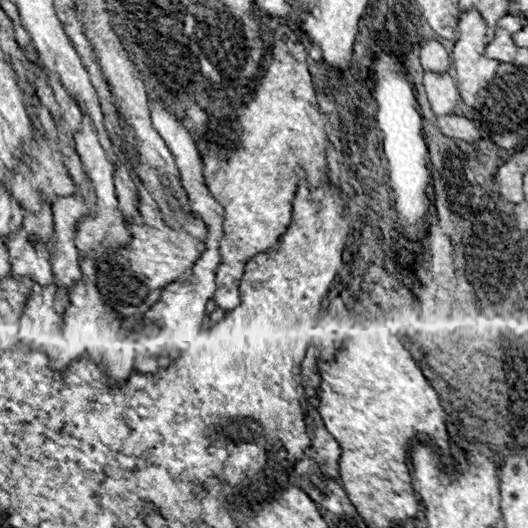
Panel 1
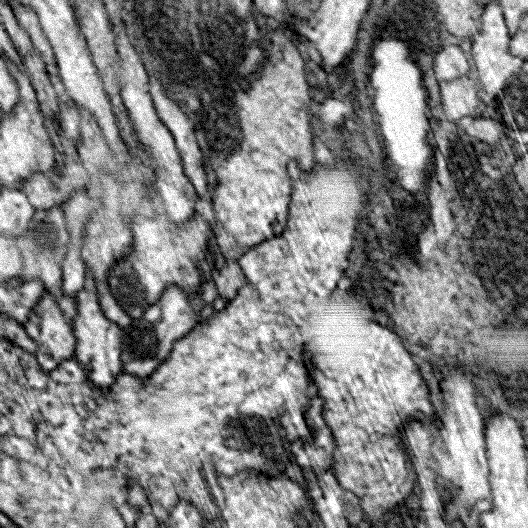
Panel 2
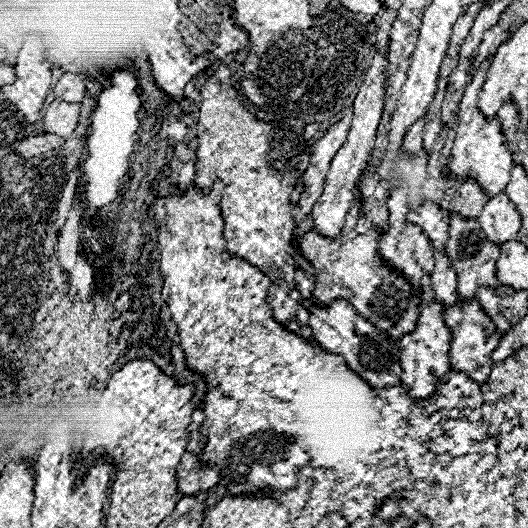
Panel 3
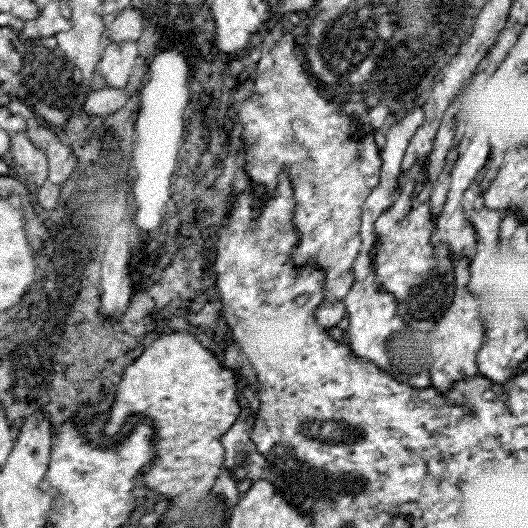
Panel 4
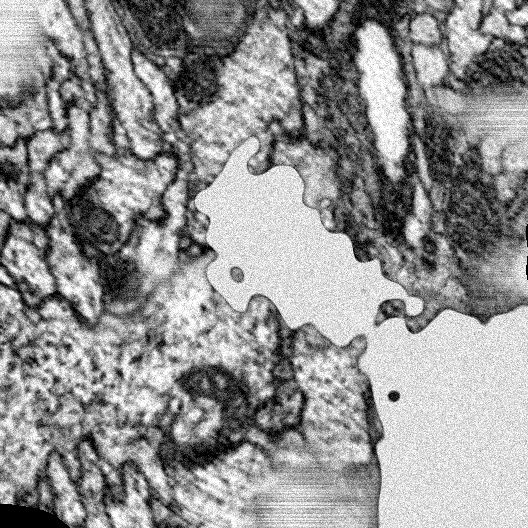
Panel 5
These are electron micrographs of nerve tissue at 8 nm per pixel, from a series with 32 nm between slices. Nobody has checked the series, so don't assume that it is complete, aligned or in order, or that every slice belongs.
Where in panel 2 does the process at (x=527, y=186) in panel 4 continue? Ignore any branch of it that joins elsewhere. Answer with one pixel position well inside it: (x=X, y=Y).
(x=43, y=191)

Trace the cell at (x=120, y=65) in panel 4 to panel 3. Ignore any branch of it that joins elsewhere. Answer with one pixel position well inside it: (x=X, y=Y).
(x=60, y=118)

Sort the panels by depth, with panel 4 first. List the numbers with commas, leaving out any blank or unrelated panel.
4, 1, 5, 3, 2

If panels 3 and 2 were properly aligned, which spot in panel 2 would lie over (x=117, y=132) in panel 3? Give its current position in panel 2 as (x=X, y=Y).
(x=397, y=112)

